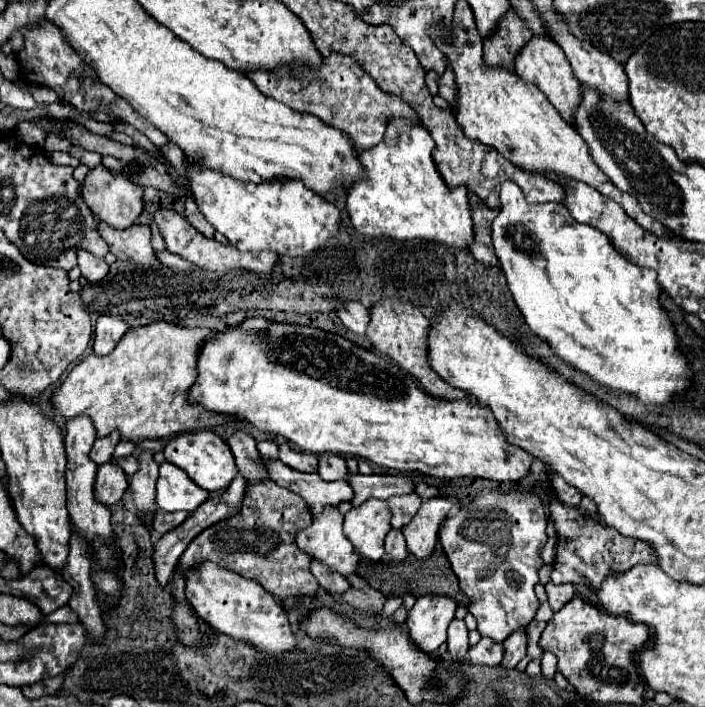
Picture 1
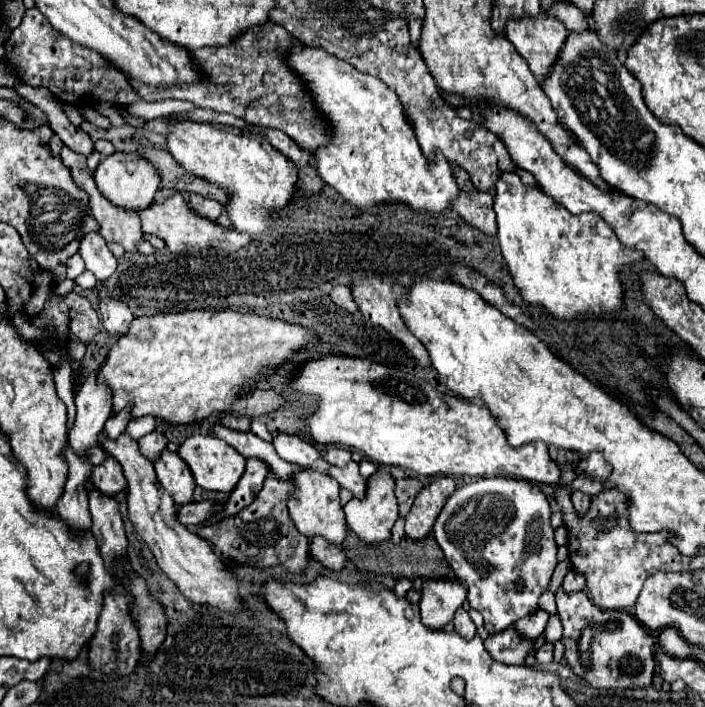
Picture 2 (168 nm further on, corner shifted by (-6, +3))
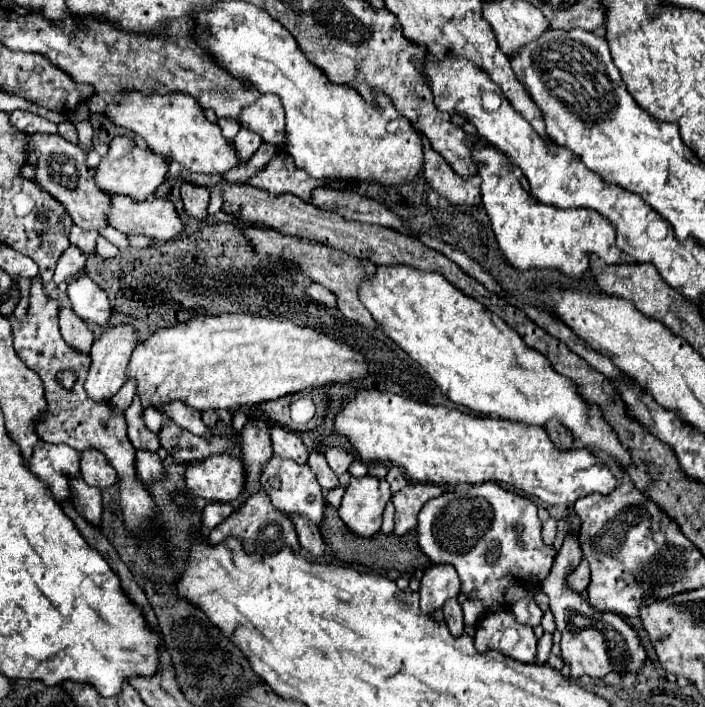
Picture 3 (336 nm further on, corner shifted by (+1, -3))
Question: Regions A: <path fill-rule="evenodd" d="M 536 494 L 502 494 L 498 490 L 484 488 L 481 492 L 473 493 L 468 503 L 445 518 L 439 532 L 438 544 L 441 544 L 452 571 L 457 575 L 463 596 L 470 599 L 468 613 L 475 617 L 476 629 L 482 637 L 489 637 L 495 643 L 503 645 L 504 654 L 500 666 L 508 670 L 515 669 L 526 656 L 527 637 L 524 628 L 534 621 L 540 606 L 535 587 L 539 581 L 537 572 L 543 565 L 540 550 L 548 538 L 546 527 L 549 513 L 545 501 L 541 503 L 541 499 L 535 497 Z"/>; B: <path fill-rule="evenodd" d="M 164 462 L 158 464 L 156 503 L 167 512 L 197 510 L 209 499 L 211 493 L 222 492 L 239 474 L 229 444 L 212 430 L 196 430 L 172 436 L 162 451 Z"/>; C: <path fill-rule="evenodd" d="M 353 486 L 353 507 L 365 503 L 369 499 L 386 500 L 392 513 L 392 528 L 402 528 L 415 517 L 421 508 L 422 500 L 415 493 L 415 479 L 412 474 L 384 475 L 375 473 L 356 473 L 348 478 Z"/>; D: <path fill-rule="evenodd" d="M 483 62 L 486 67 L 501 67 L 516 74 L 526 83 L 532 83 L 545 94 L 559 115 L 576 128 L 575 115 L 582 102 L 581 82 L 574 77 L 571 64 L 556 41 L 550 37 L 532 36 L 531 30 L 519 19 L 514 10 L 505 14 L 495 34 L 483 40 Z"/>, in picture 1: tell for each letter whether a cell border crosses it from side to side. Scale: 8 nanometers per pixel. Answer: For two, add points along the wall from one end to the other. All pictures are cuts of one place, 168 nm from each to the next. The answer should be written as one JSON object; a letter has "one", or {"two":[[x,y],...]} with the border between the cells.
{"A":{"two":[[523,628],[519,627],[511,632],[502,644]]},"B":{"two":[[164,461],[166,460],[180,468],[199,487],[204,488],[210,493]]},"C":{"two":[[414,492],[394,494],[386,500]]},"D":{"two":[[532,36],[524,44],[515,59],[514,69],[516,73]]}}

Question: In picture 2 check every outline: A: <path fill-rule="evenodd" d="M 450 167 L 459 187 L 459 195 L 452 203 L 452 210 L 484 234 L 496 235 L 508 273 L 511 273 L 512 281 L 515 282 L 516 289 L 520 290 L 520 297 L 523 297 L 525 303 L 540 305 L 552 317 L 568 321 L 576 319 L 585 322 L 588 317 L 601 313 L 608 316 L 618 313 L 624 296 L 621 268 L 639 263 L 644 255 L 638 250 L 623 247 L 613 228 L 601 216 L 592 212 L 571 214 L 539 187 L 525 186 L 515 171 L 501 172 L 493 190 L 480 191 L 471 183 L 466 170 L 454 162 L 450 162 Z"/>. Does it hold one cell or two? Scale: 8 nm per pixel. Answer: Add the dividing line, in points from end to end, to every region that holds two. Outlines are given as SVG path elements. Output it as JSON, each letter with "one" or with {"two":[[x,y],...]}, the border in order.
{"A":{"two":[[493,190],[492,209],[495,214],[496,234]]}}

